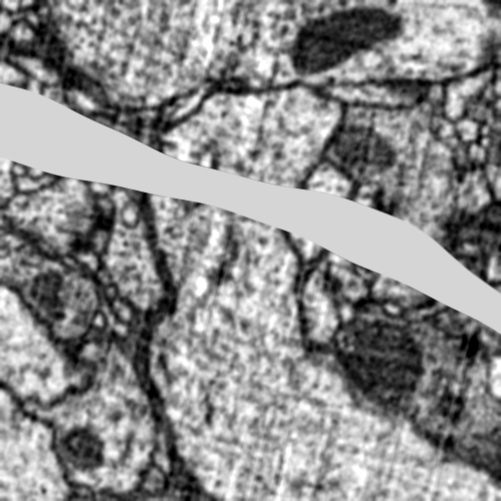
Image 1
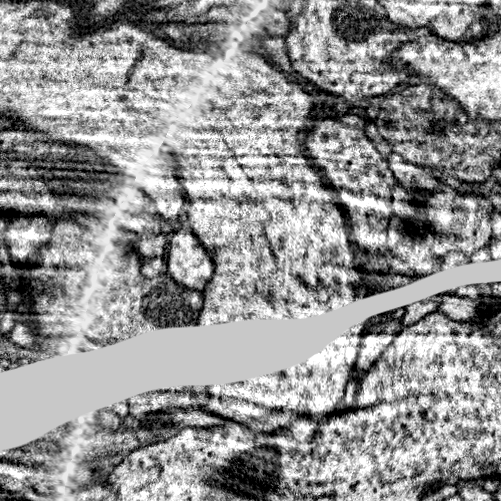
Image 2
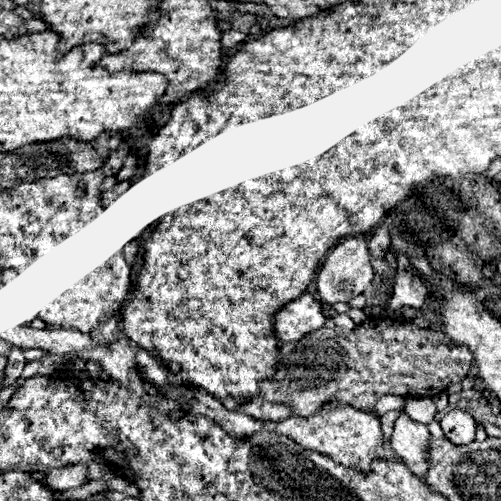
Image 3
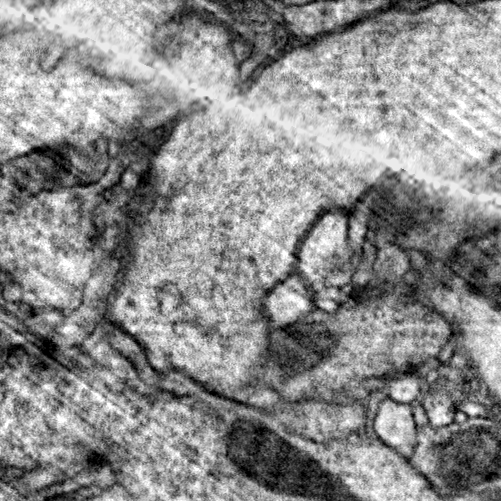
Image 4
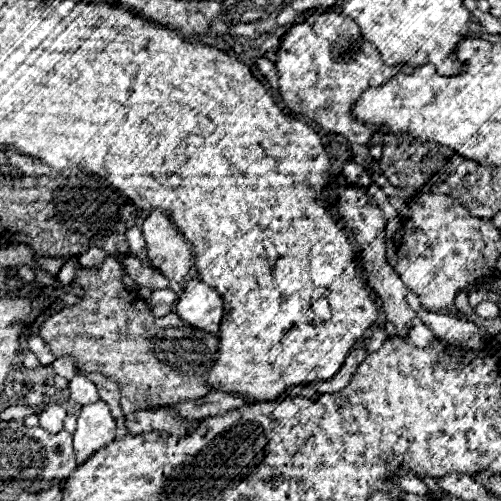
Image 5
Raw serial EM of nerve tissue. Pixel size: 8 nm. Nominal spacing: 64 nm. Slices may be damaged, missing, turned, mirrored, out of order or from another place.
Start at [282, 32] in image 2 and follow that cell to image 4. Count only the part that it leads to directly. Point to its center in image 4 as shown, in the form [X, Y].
[240, 52]

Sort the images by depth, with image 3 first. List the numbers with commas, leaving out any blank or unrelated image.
3, 4, 5, 1, 2

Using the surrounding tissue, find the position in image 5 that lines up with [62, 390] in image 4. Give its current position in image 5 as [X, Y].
[428, 393]

